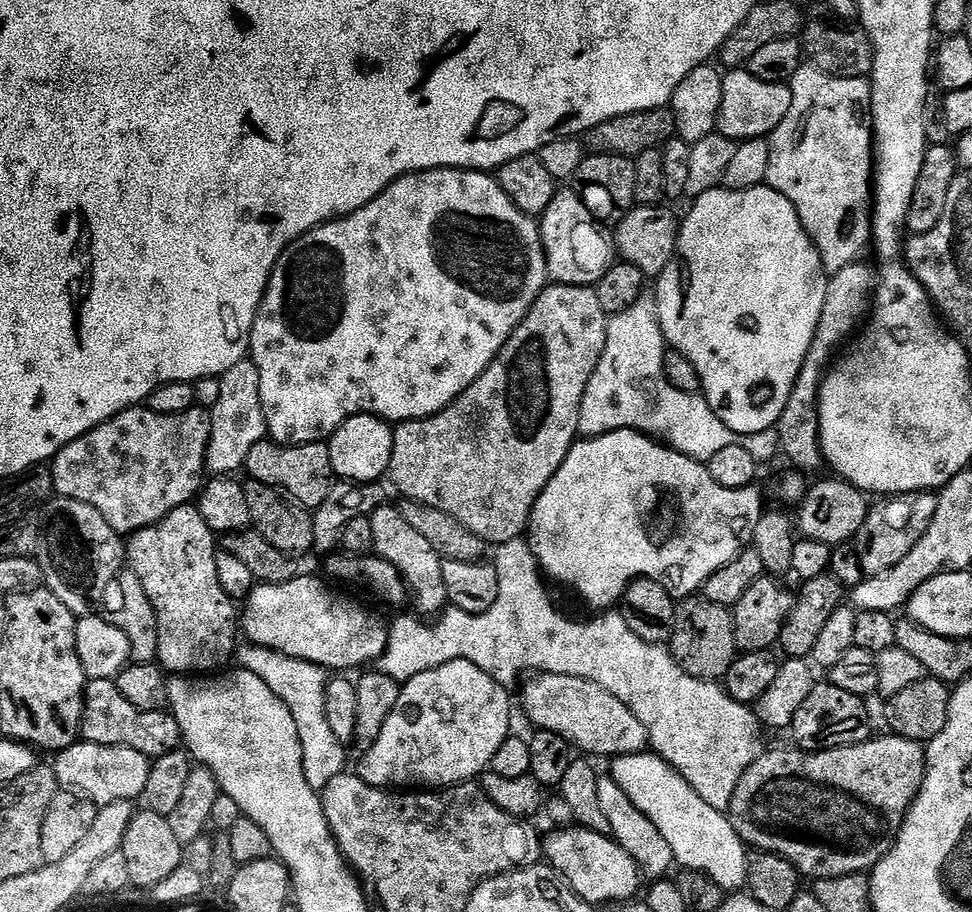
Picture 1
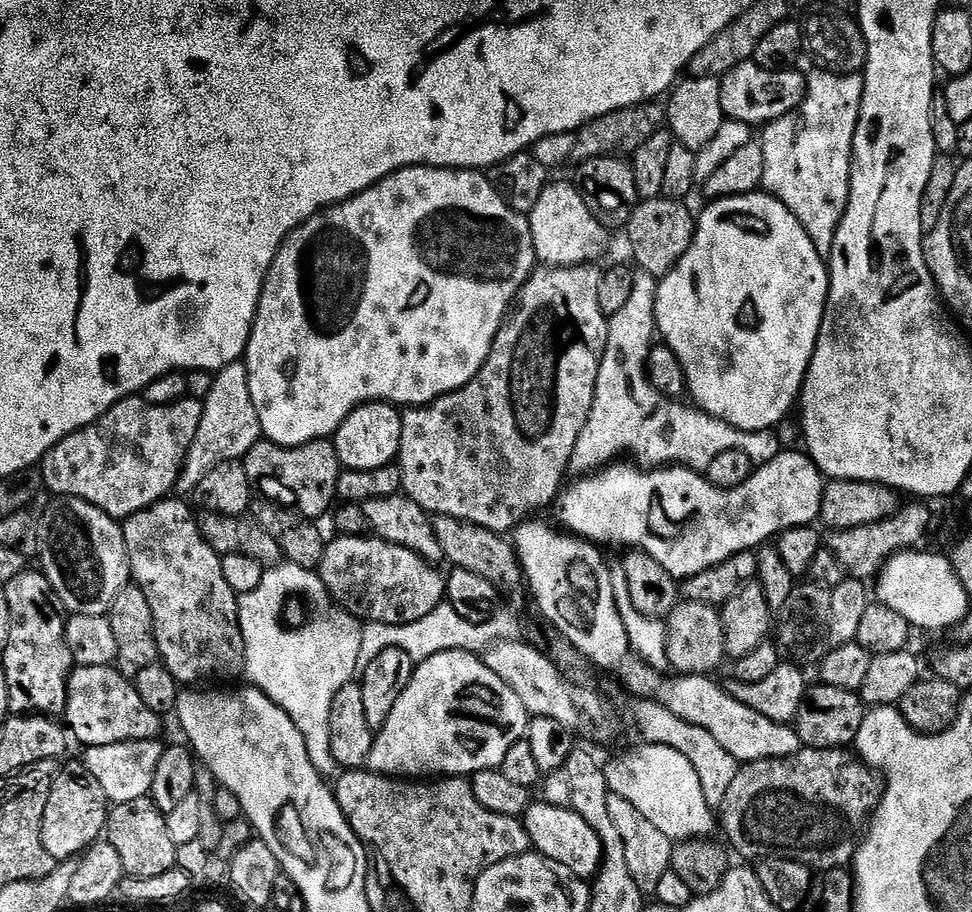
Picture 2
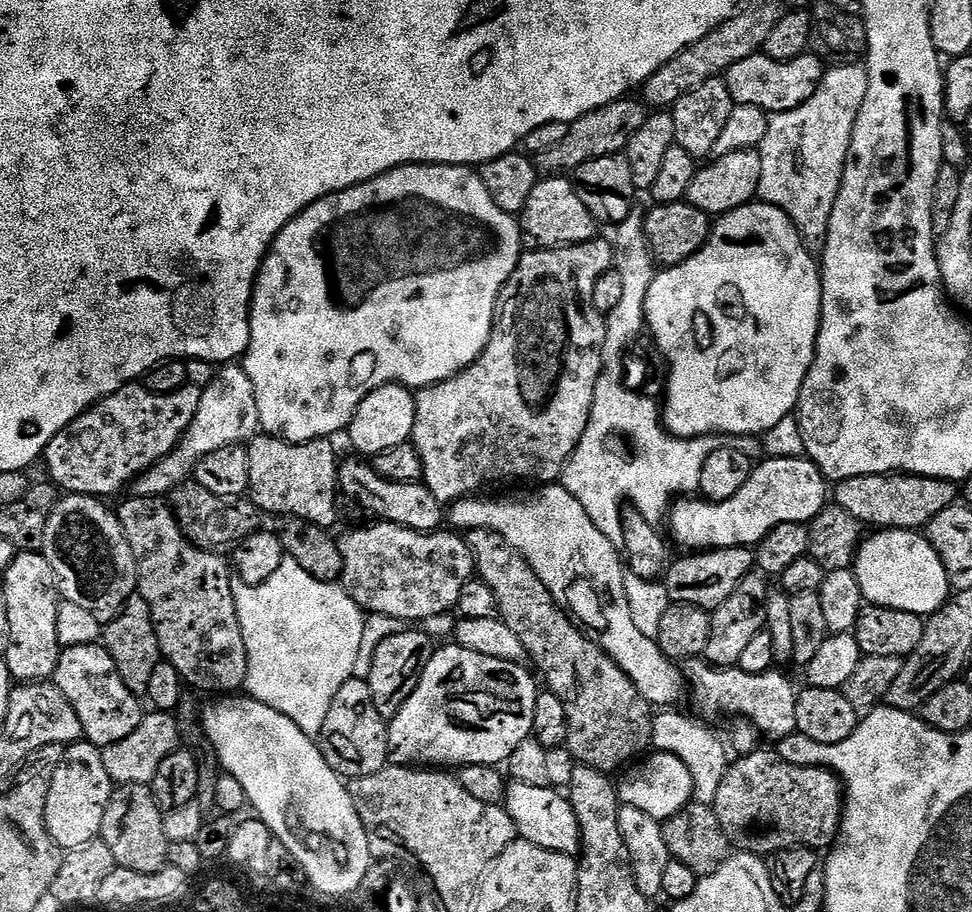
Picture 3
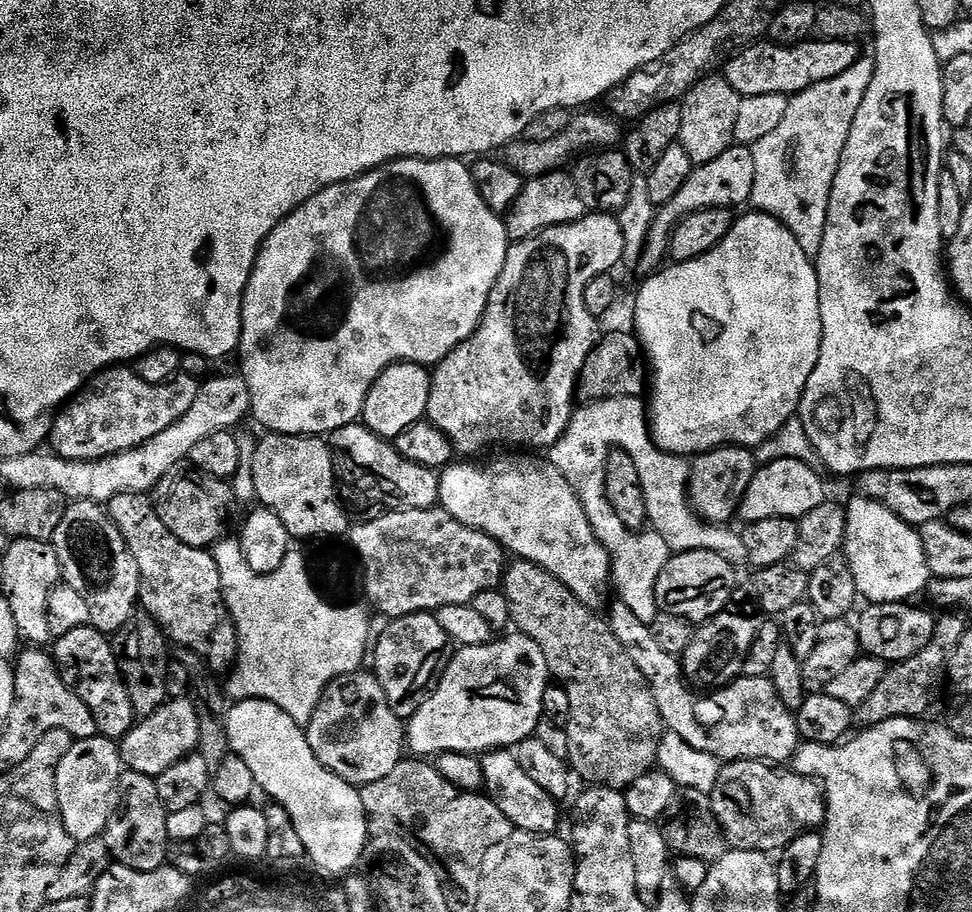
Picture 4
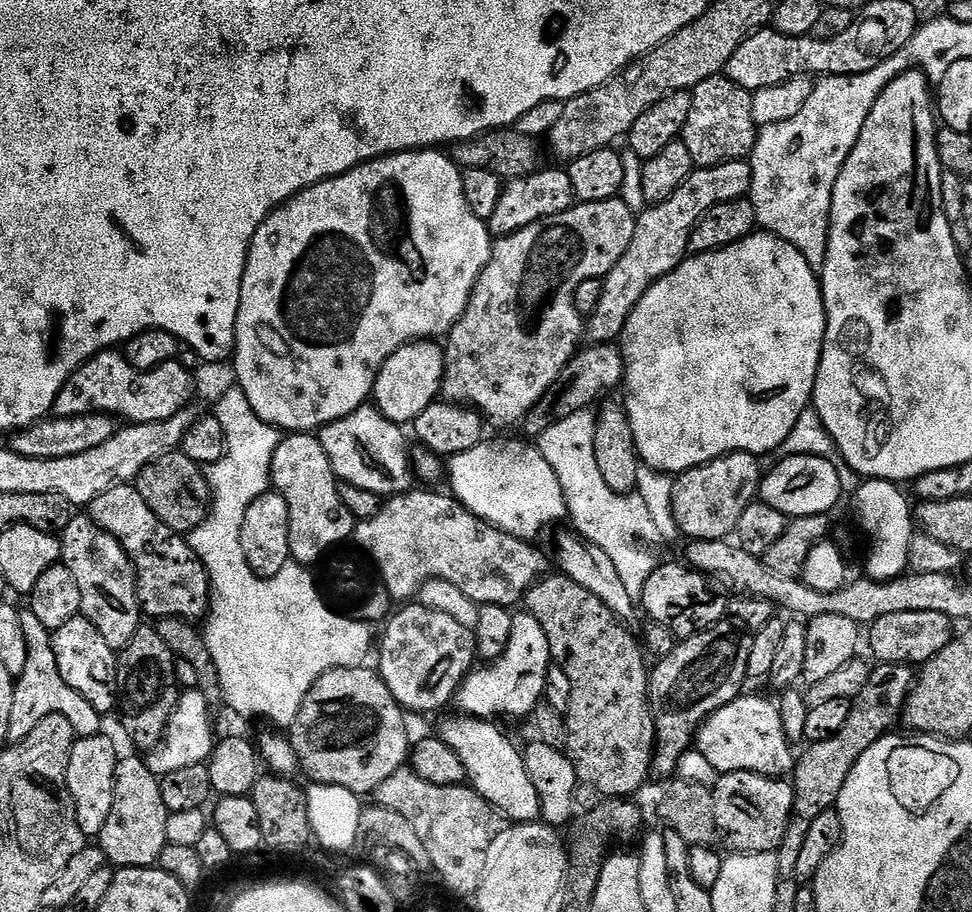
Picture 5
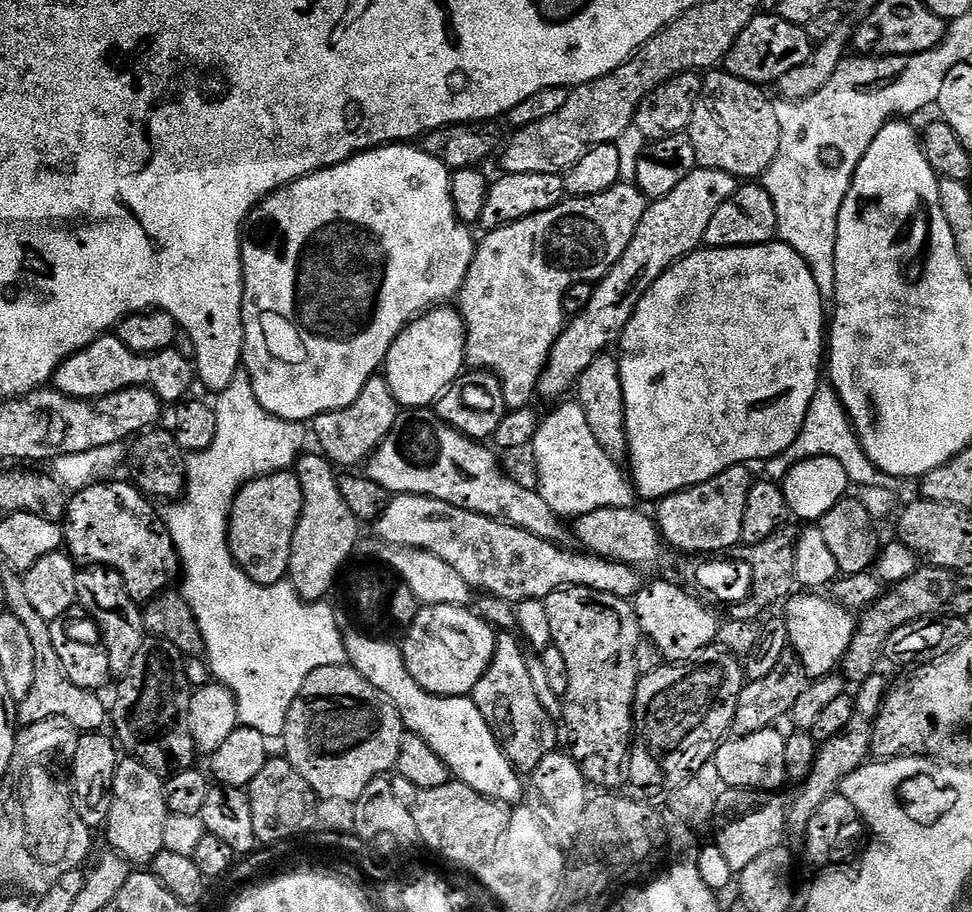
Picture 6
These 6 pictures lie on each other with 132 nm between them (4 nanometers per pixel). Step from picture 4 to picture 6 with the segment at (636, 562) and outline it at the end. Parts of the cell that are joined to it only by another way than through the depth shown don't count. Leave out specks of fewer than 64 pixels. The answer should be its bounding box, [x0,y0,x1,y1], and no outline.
[530,402,636,518]

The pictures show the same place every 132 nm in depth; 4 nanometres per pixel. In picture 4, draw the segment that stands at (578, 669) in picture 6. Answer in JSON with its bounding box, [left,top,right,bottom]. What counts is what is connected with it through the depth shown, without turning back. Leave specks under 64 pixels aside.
[502,559,666,790]

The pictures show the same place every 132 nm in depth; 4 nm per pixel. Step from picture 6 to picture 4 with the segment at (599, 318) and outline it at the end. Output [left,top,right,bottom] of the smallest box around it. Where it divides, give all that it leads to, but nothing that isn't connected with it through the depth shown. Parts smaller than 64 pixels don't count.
[638,146,754,274]

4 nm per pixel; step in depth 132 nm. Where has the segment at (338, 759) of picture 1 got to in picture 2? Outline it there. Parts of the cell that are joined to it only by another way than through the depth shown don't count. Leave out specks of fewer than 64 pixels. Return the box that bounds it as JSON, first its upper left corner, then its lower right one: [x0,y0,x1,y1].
[239,562,364,778]

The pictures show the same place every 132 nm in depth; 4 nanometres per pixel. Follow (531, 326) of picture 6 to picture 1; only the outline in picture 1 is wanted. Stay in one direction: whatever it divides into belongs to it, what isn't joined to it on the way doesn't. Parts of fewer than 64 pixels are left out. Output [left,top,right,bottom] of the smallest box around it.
[387,283,608,546]

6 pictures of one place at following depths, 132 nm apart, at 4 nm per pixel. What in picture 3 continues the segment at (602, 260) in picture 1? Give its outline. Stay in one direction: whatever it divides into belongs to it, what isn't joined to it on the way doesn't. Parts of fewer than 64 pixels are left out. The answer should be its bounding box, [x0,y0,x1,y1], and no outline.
[518,176,598,249]

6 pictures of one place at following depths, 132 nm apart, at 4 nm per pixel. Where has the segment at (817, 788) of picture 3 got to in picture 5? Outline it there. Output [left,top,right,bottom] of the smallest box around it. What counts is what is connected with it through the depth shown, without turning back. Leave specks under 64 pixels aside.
[712,772,794,853]

